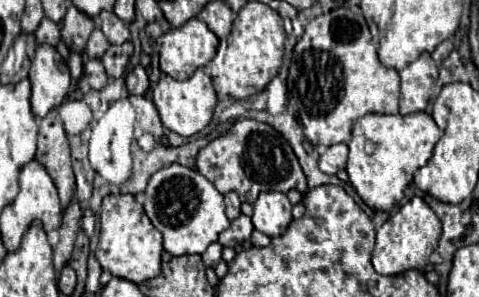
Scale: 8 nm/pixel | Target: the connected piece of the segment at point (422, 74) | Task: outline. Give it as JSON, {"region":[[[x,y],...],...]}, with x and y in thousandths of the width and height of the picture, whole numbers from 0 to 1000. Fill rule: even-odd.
{"region":[[[879,178],[871,205],[850,219],[837,253],[837,340],[833,380],[854,387],[871,374],[887,374],[900,320],[900,293],[916,253],[908,205],[896,178]]]}

